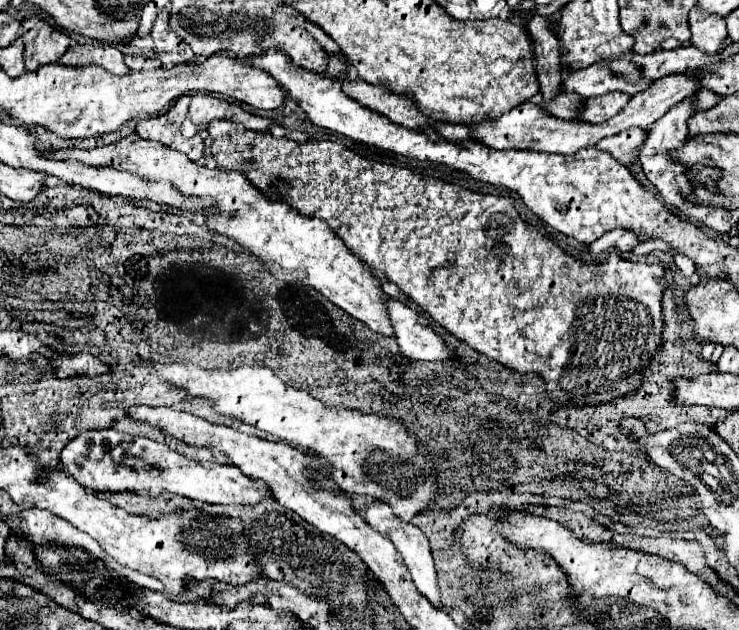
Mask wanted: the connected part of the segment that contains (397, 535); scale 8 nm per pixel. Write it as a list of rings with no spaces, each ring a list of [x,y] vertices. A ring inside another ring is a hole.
[[[373,502],[367,506],[367,512],[365,512],[365,520],[369,522],[371,528],[375,528],[377,532],[381,532],[383,536],[387,536],[393,546],[399,550],[399,554],[403,556],[411,576],[413,576],[413,584],[415,588],[435,606],[435,608],[441,608],[441,594],[439,594],[439,584],[437,584],[437,572],[435,572],[435,564],[433,564],[433,558],[431,558],[431,550],[429,550],[429,540],[425,538],[425,534],[413,526],[411,522],[403,522],[399,516],[393,514],[391,506],[387,506],[385,502]]]

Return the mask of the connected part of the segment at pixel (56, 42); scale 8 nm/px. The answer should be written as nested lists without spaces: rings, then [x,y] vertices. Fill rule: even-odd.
[[[29,16],[23,20],[23,42],[25,42],[25,66],[35,70],[43,64],[55,62],[71,44],[67,34],[55,30],[45,18]]]

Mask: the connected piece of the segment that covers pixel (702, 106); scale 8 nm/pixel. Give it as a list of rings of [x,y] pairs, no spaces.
[[[699,88],[697,96],[693,98],[693,102],[691,102],[691,104],[693,104],[693,110],[703,112],[703,110],[709,110],[709,108],[717,106],[721,100],[723,100],[723,96],[715,94],[713,90],[709,90],[709,88]]]

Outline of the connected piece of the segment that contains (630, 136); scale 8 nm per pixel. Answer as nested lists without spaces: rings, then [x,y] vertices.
[[[629,128],[621,134],[603,138],[601,142],[597,142],[595,148],[609,152],[617,162],[621,162],[631,170],[635,166],[635,160],[639,158],[645,140],[647,140],[647,132],[643,128]]]

